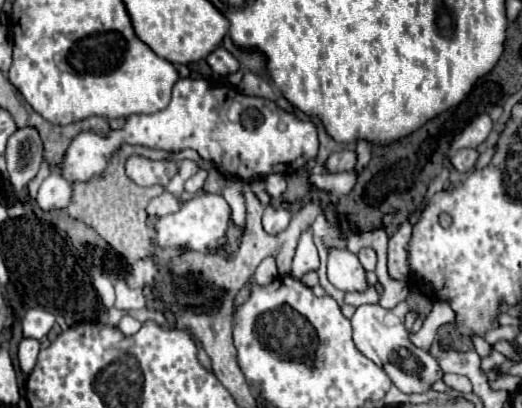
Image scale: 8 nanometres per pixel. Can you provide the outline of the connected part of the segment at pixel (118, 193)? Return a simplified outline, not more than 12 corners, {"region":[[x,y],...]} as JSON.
{"region":[[122,146],[106,174],[72,184],[68,214],[126,262],[154,250],[146,206],[164,192],[124,174]]}

